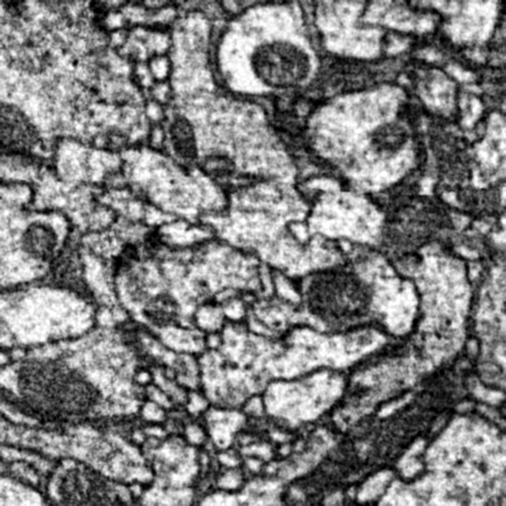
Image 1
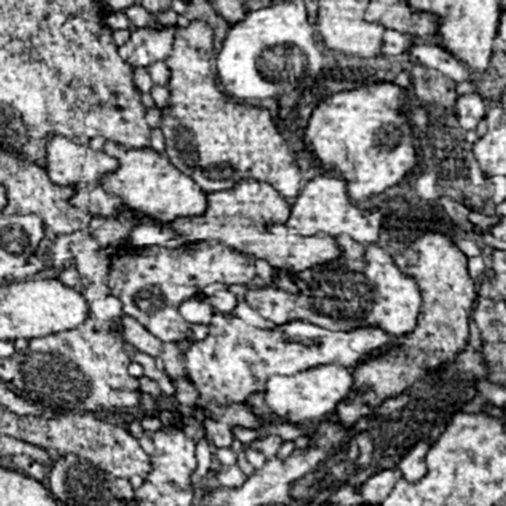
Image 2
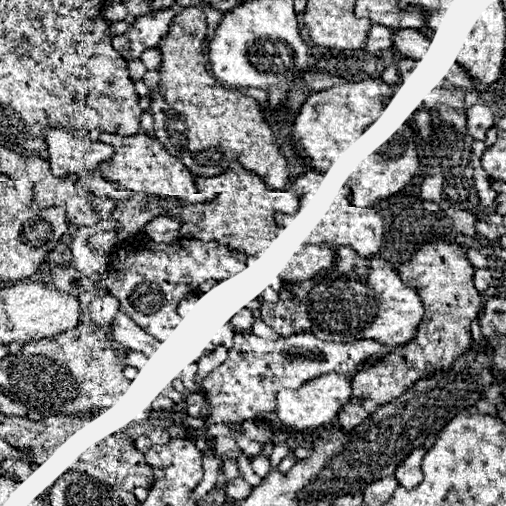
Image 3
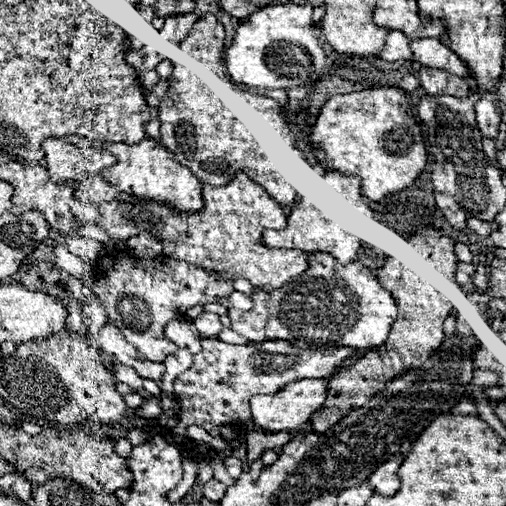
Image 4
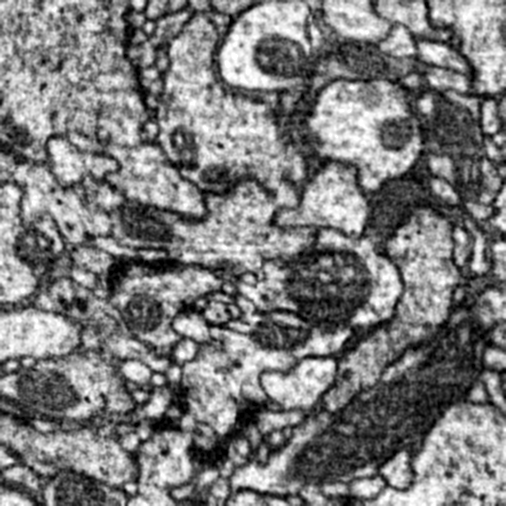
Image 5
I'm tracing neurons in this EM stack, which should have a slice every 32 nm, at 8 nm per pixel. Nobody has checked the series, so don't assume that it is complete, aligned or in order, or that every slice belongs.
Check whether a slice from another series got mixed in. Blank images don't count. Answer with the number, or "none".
none

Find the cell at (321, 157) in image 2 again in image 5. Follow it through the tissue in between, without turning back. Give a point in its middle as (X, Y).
(367, 125)

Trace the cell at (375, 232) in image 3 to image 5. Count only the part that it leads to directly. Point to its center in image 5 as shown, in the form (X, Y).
(332, 199)

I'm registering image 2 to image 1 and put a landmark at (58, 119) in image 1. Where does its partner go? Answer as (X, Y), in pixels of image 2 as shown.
(54, 117)

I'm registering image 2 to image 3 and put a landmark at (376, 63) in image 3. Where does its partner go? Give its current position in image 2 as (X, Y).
(386, 68)

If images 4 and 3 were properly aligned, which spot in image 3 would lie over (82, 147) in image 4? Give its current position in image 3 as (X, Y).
(78, 136)

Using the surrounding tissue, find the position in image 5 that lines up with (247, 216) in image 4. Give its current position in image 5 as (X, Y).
(256, 220)

